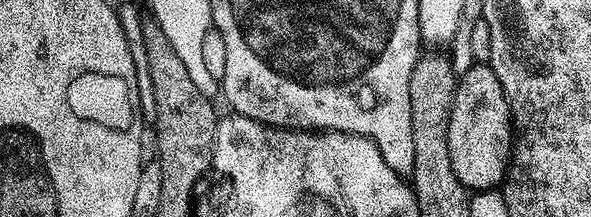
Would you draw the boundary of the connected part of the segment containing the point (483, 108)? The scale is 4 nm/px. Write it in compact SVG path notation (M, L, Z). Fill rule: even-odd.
M480 63L459 78L448 120L448 151L454 175L469 191L503 186L512 155L512 112L491 65Z

